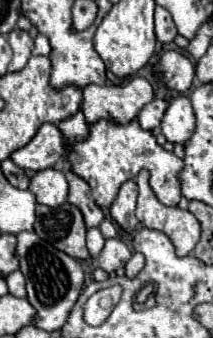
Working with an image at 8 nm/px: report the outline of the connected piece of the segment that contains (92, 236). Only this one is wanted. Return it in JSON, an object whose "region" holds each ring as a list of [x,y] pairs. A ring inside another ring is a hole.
{"region":[[[89,228],[87,230],[87,250],[91,252],[93,258],[97,258],[97,252],[101,252],[103,244],[105,244],[105,238],[101,236],[99,228]]]}

